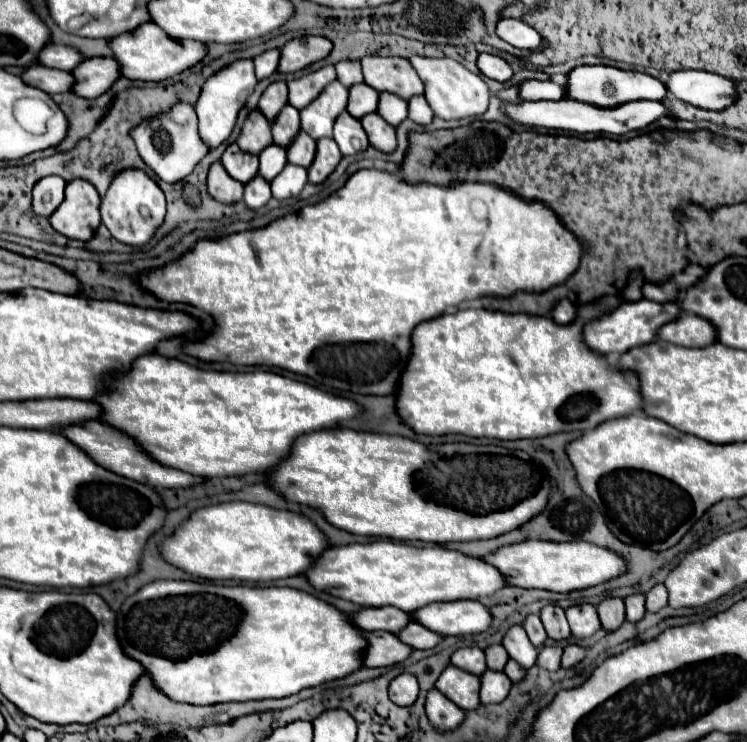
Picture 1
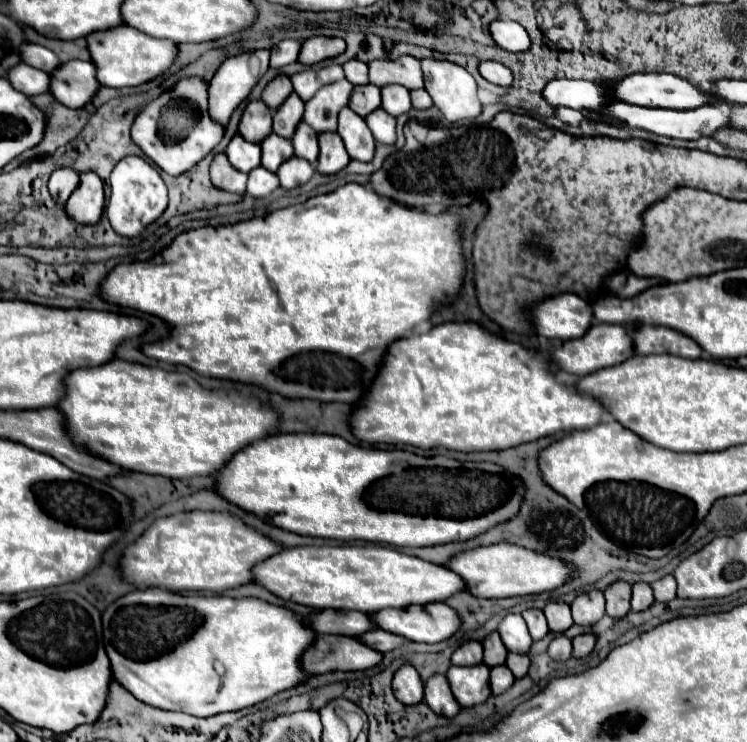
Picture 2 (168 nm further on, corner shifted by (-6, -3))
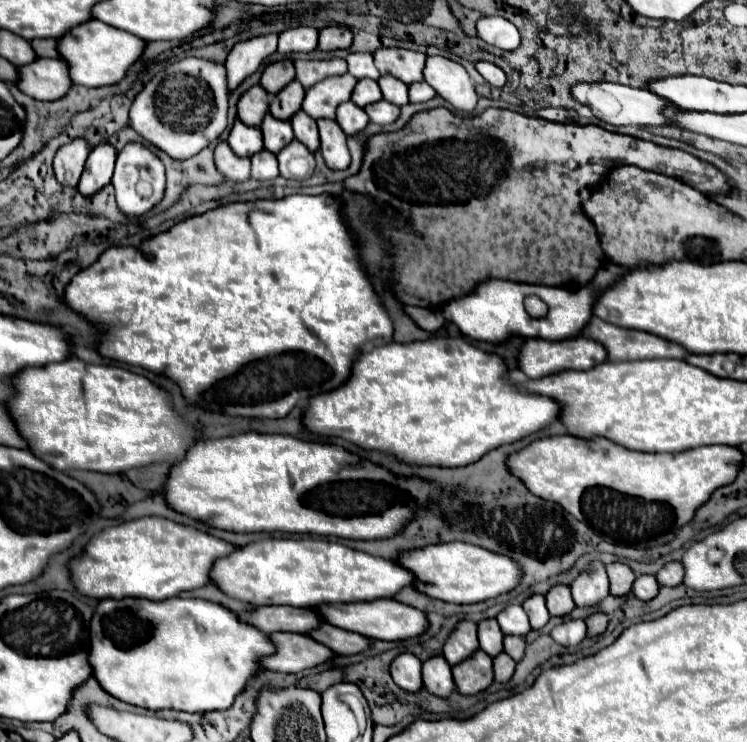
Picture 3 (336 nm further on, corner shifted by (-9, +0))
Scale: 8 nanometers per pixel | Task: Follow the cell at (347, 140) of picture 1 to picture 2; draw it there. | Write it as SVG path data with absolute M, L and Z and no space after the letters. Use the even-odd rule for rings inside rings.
M349 107L341 109L341 113L339 113L337 133L341 135L351 159L357 159L357 161L371 161L373 159L375 139L371 135L365 119L359 117L355 111L351 111Z

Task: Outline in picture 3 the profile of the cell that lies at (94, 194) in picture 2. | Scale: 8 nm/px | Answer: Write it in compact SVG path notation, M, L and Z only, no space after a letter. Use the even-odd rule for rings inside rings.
M98 144L98 148L90 150L90 156L86 160L78 190L84 196L90 196L94 192L98 192L100 188L104 188L110 180L112 180L112 170L114 170L114 162L116 162L116 150L114 146L106 144Z

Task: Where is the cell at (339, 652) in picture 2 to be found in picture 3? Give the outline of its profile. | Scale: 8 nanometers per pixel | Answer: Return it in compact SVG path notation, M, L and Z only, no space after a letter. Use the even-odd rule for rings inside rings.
M274 632L270 636L274 640L276 652L274 656L264 656L260 660L262 668L278 670L278 672L300 672L306 668L314 668L318 664L324 664L334 656L330 648L324 644L312 640L304 634L292 634L292 632Z

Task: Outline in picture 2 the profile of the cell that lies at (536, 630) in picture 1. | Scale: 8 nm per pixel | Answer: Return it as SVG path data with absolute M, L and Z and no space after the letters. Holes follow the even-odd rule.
M541 609L523 611L523 619L525 619L527 627L529 627L529 633L531 633L533 641L539 641L549 633L549 627L547 627L547 621L545 621L545 615L543 615Z

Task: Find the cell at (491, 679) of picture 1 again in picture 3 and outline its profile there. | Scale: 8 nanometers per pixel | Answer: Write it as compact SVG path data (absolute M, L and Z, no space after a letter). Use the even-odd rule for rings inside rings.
M500 652L500 656L494 658L494 680L508 682L514 674L514 668L516 668L516 662L510 656L506 656L506 652Z

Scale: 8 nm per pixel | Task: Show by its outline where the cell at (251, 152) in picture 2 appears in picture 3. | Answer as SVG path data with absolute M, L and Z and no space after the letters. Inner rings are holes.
M236 118L232 132L228 136L228 144L236 156L250 158L252 154L262 150L262 132L260 126L246 126Z

